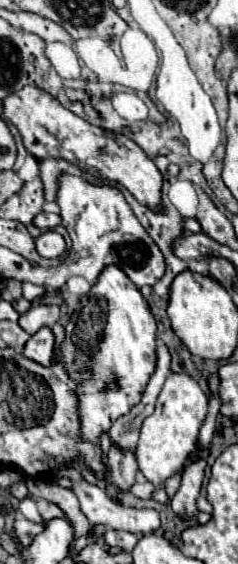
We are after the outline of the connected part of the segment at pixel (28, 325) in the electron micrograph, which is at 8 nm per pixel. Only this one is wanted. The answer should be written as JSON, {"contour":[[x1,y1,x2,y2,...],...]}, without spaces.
{"contour":[[38,305,30,311,26,311,20,319,20,325,26,333,34,335,42,327,52,327,60,317,60,307,58,305]]}

